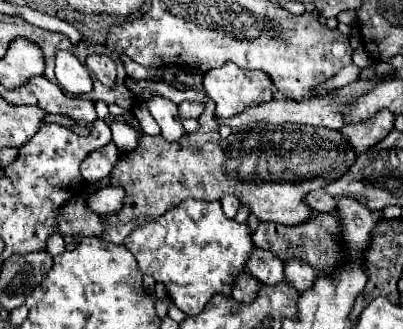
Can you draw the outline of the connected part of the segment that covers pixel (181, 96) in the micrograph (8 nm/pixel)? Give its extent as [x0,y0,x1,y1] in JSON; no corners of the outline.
[100,78,356,243]

